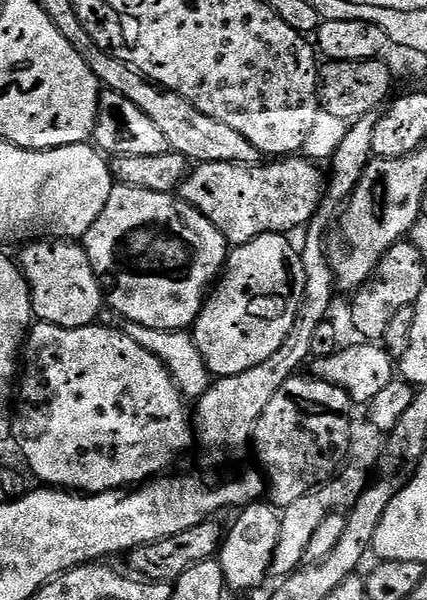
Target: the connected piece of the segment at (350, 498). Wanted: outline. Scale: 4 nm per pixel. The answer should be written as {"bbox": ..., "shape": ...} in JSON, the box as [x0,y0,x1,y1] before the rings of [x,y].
{"bbox":[270,466,368,578],"shape":[[[347,466],[336,472],[334,477],[328,480],[326,484],[319,485],[309,494],[297,498],[297,502],[293,502],[288,508],[282,509],[281,538],[277,542],[277,550],[273,554],[270,575],[286,578],[291,573],[298,572],[301,565],[307,560],[309,538],[313,538],[317,526],[321,526],[321,522],[325,522],[325,518],[333,512],[350,510],[361,498],[361,494],[367,488],[368,483],[368,473],[365,474],[359,468]]]}

